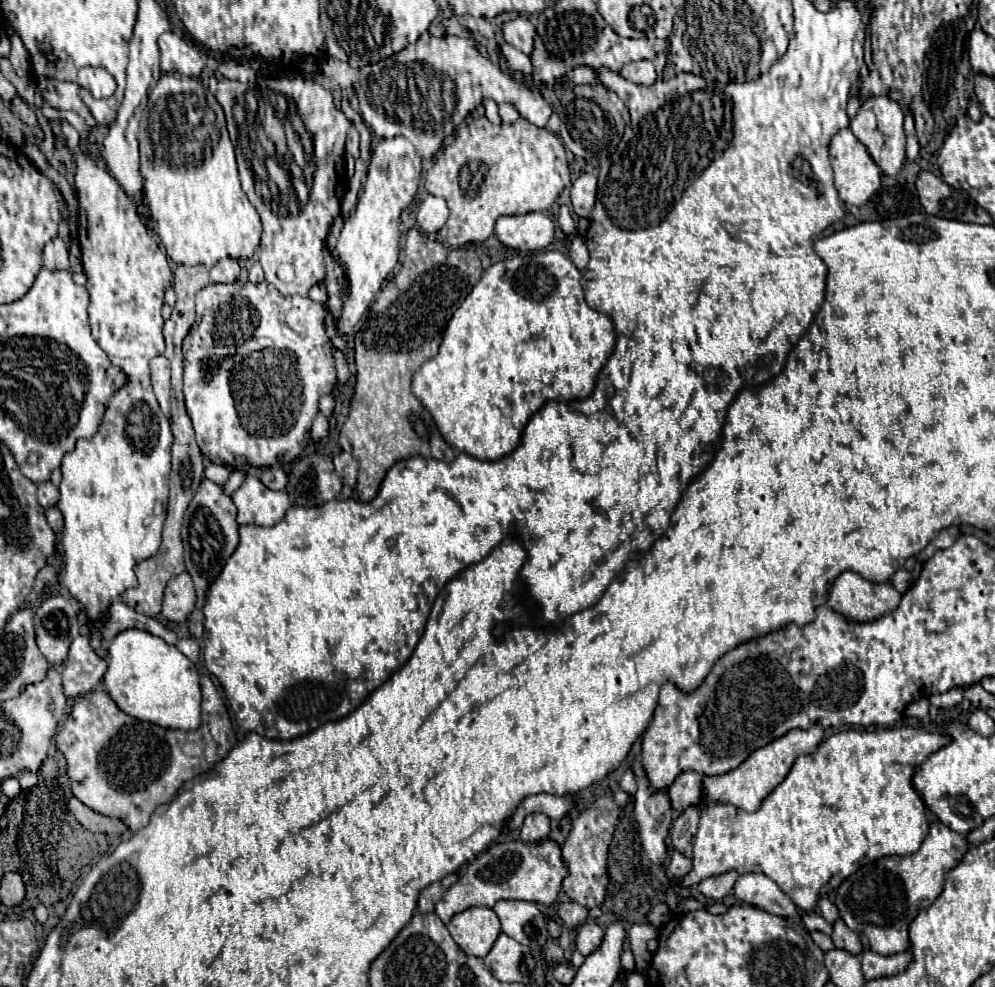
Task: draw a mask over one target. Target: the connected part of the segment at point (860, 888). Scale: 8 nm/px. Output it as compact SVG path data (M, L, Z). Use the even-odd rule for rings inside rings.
M933 822L931 830L927 834L927 838L923 840L921 848L911 854L911 856L887 856L881 858L877 862L871 862L863 868L859 868L855 874L851 874L847 880L843 880L843 884L837 888L837 896L835 896L835 904L839 908L839 916L845 920L845 924L855 930L861 938L861 944L865 950L873 950L881 956L893 956L899 952L907 952L909 950L909 936L907 936L907 928L913 922L913 918L923 910L929 908L935 898L941 894L943 890L943 880L945 874L957 866L957 862L963 858L963 854L969 850L969 844L965 842L963 834L953 832L951 828L947 828L941 822Z

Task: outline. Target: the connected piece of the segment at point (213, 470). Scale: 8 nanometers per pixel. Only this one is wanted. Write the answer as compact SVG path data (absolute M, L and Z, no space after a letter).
M209 464L205 468L205 476L211 480L211 482L217 482L217 484L225 484L227 478L229 478L231 470L227 466L219 466L219 464Z

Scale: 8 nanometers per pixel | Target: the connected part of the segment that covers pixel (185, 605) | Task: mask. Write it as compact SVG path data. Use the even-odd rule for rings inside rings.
M185 570L167 582L161 614L171 622L185 622L189 612L195 608L195 600L197 596L191 574Z

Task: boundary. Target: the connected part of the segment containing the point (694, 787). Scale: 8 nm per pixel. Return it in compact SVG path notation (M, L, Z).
M693 770L681 772L675 782L669 786L669 798L675 810L685 810L693 804L701 802L701 774Z

